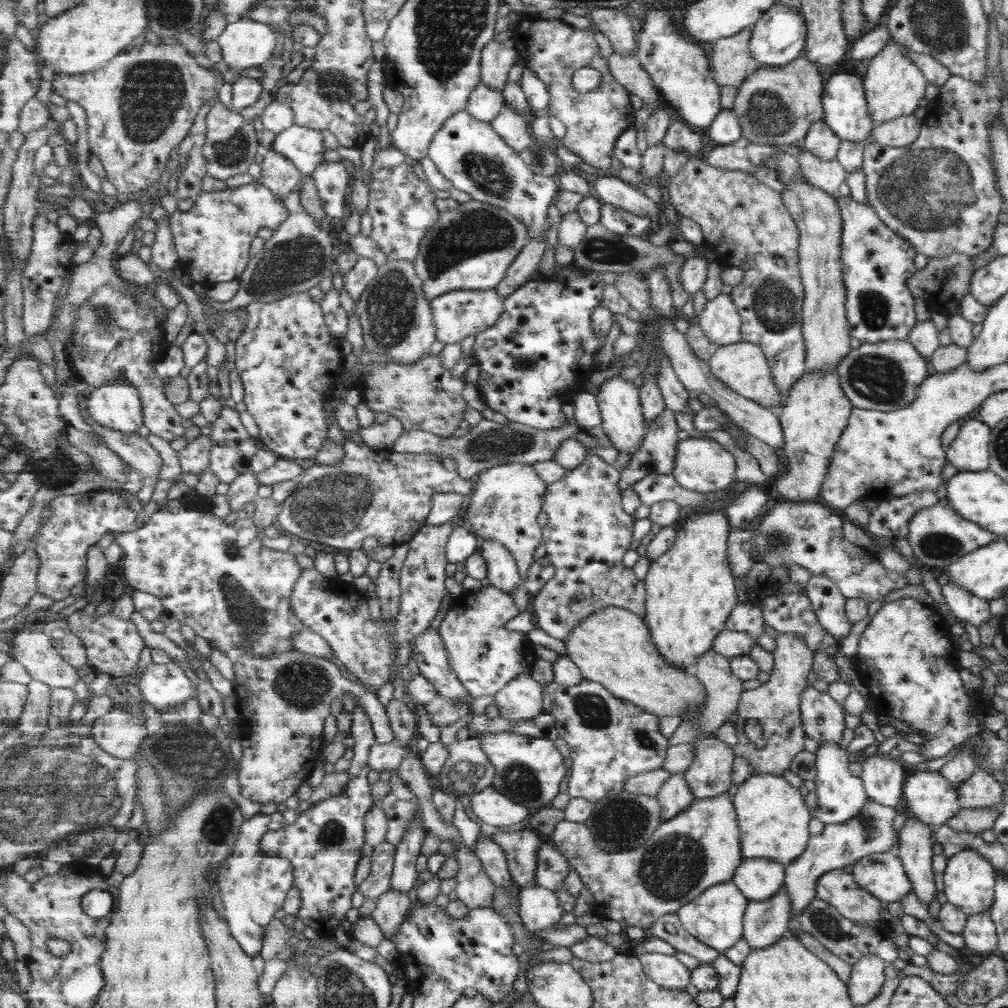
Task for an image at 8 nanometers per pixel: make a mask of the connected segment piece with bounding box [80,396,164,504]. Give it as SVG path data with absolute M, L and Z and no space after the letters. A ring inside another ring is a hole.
M87 396L81 398L80 409L82 409L82 415L86 417L88 423L94 426L94 431L98 431L104 437L106 445L118 452L141 475L143 486L138 493L138 497L142 503L152 502L156 486L161 482L162 468L164 468L164 460L162 460L160 452L148 442L146 437L140 436L137 432L126 434L126 432L120 432L120 430L100 426L92 418L87 401Z

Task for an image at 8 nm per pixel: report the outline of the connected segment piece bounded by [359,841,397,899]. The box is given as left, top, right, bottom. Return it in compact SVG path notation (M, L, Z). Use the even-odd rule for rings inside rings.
M389 841L375 848L371 876L359 886L364 897L380 899L392 890L396 855L397 847Z

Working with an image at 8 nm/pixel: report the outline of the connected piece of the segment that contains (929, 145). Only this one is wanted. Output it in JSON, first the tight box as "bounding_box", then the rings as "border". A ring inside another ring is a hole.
{"bounding_box":[861,48,1005,259],"border":[[[904,48],[906,55],[910,55],[910,59],[918,65],[922,74],[928,80],[928,84],[937,86],[939,88],[938,99],[934,102],[937,110],[936,116],[932,119],[927,116],[922,120],[923,124],[920,129],[916,140],[906,147],[883,147],[882,145],[874,143],[864,144],[863,150],[863,165],[861,166],[864,170],[865,176],[865,187],[866,187],[866,202],[876,211],[878,218],[890,228],[890,230],[898,233],[898,235],[904,237],[908,243],[914,245],[914,249],[920,254],[926,254],[929,259],[932,258],[944,258],[944,256],[950,256],[954,252],[958,254],[966,254],[966,256],[976,256],[981,252],[992,248],[992,240],[994,240],[994,230],[996,230],[996,224],[998,224],[998,214],[1002,210],[1002,206],[1005,204],[1002,200],[1002,194],[998,188],[998,180],[996,176],[996,170],[992,166],[992,148],[990,148],[990,129],[989,126],[993,123],[995,118],[1000,117],[1000,108],[1002,106],[1002,91],[995,80],[996,74],[991,68],[986,68],[986,80],[984,80],[984,86],[976,86],[974,82],[970,80],[964,80],[960,76],[952,76],[948,68],[943,64],[940,64],[938,60],[928,55],[917,54],[910,48]]]}

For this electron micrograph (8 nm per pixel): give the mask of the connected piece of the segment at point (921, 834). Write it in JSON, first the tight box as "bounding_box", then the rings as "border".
{"bounding_box":[896,809,938,904],"border":[[[907,809],[909,818],[898,836],[896,855],[912,884],[912,891],[922,904],[930,904],[938,889],[933,874],[933,833],[931,826],[919,822]]]}

